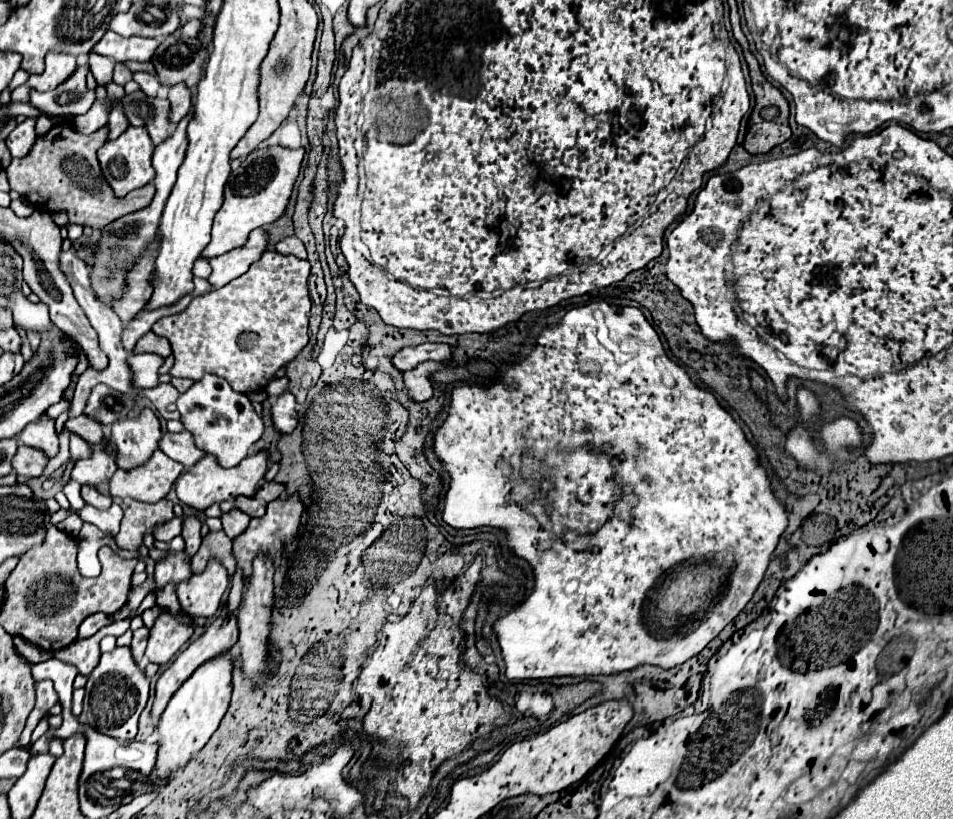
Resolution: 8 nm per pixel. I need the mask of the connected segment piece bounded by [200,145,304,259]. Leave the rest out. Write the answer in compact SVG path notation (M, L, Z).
M280 145L264 147L252 151L242 165L230 175L224 189L224 203L220 211L214 215L212 225L212 241L206 245L200 257L212 259L236 247L242 247L252 229L274 223L286 209L294 181L300 173L304 159L304 149L284 149Z

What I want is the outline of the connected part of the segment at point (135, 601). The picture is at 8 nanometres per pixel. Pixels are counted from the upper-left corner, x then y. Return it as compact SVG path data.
M149 557L144 558L143 560L146 563L145 571L147 573L147 579L142 585L132 587L128 594L128 599L130 599L128 604L130 608L133 608L133 611L137 610L137 607L140 606L141 601L150 591L156 589L154 580L155 561Z

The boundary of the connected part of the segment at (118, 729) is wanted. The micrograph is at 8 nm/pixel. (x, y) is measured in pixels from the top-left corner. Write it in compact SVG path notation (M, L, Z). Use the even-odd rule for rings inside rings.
M116 647L110 653L102 653L98 665L88 675L88 683L84 687L84 709L78 721L118 741L130 741L136 737L138 717L148 701L148 687L150 681L144 671L134 663L134 659L130 659L130 647Z

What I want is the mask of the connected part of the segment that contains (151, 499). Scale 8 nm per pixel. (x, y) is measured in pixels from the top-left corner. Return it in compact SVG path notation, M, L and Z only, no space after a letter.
M154 451L154 455L140 467L132 471L118 469L108 485L112 497L130 497L144 503L156 503L164 499L178 479L178 475L184 471L184 465L178 461L172 461L162 451Z

